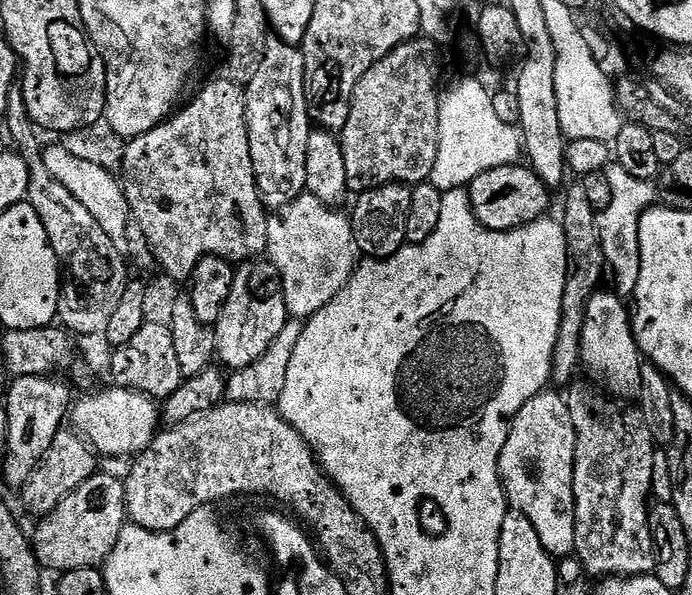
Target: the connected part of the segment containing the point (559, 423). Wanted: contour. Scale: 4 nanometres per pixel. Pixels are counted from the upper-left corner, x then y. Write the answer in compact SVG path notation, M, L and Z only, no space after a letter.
M556 390L539 392L512 419L512 429L508 432L506 446L502 446L500 455L500 482L509 505L532 523L542 546L553 558L571 557L576 551L575 461L576 431L567 399Z

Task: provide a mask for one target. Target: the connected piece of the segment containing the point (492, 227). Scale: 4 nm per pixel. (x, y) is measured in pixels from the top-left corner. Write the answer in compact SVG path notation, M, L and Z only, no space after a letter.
M520 162L486 170L472 180L466 191L472 203L472 213L490 232L509 232L524 224L533 224L547 213L544 211L548 208L550 195L548 185L541 182L537 172Z

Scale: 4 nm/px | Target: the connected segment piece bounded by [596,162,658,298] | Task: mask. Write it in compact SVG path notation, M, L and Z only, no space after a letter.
M619 162L609 163L604 170L605 176L610 190L610 204L606 212L597 213L596 226L607 267L614 276L615 291L622 298L630 298L635 295L638 278L641 277L640 219L653 207L658 190L651 181L634 177Z

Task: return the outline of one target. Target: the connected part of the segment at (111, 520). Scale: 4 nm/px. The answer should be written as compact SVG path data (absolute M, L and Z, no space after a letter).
M103 474L91 476L85 484L74 489L55 510L43 517L39 524L36 540L34 536L34 551L45 569L57 568L57 573L63 574L70 570L103 565L126 526L124 480Z

